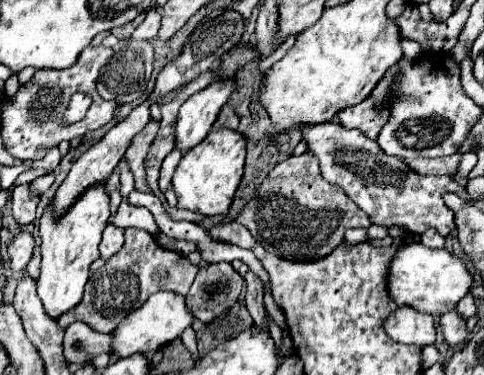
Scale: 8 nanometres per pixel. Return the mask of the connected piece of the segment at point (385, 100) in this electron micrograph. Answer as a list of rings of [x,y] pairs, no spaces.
[[[395,67],[385,75],[385,79],[381,79],[381,83],[377,83],[373,93],[365,101],[361,101],[359,105],[347,107],[345,111],[339,113],[339,121],[345,129],[359,129],[369,139],[377,139],[381,127],[389,119],[389,95],[387,95],[387,91],[391,91],[393,75],[397,75]]]

